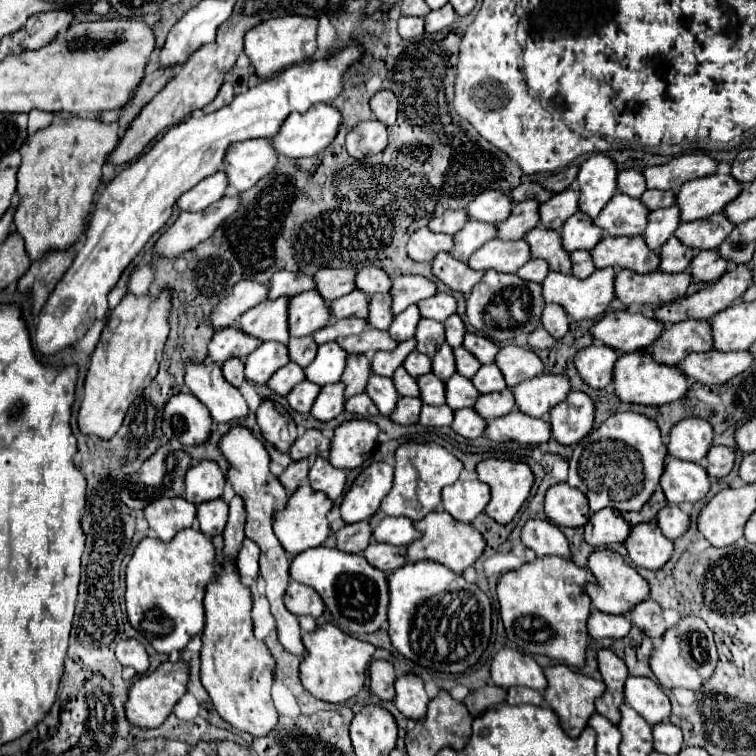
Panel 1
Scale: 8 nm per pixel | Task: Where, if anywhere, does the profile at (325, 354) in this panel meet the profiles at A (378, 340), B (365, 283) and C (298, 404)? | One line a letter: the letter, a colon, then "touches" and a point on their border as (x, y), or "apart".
A: touches (341, 347)
B: apart
C: touches (313, 382)

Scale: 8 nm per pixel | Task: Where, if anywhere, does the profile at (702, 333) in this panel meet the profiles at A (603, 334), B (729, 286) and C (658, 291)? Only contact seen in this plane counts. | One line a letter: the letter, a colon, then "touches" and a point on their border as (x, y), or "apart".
A: touches (657, 338)
B: touches (688, 318)
C: apart

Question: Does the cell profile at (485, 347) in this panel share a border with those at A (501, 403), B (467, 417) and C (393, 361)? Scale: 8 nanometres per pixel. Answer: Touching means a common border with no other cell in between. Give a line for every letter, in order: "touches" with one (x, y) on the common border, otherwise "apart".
A: apart
B: apart
C: apart

